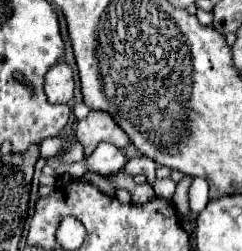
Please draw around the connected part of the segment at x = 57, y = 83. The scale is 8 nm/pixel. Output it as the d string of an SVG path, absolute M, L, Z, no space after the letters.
M60 60L56 64L56 68L52 68L46 74L44 92L46 92L50 104L68 104L72 100L74 80L72 80L72 70L66 62Z

